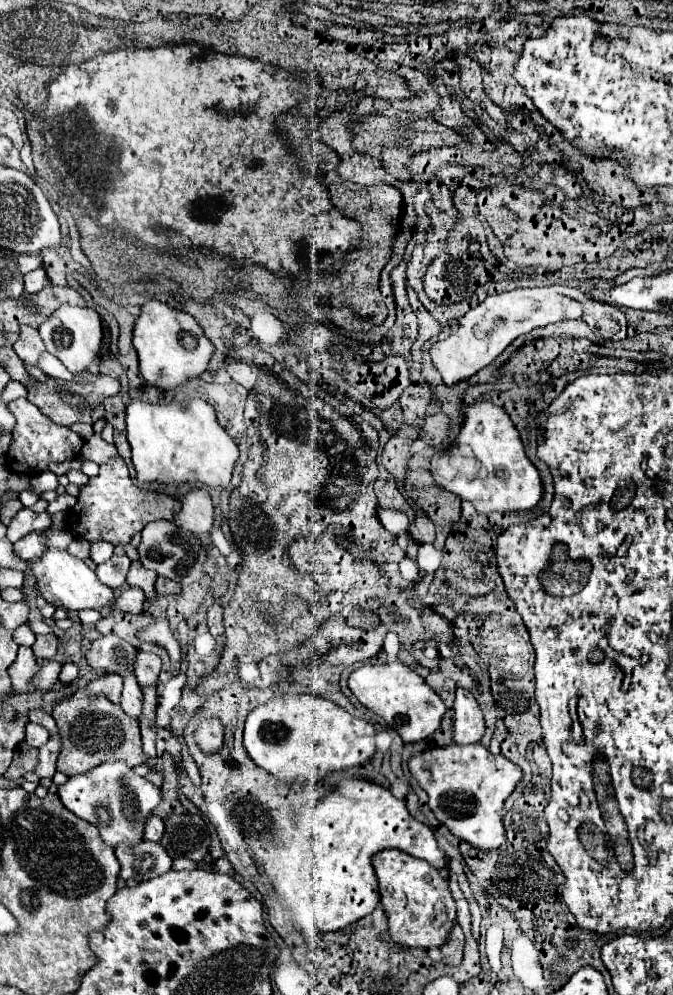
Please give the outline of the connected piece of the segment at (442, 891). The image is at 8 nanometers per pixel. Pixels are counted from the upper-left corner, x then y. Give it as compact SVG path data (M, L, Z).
M382 850L372 858L378 882L380 902L388 918L388 934L396 944L414 948L440 948L448 942L456 922L456 902L450 894L448 880L428 862L402 850Z

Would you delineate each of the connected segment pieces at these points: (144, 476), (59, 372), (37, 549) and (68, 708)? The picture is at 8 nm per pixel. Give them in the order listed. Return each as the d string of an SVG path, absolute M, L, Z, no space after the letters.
M132 400L126 406L128 442L132 448L132 462L136 466L136 480L184 484L200 482L206 486L226 488L238 460L238 446L218 424L214 408L204 400L146 404Z
M44 352L42 356L40 356L40 364L38 364L38 368L42 370L42 372L46 372L48 376L52 376L52 378L60 378L60 380L76 380L76 374L72 374L72 372L68 372L68 368L58 360L58 358L54 358L52 354L48 354L48 352Z
M48 530L40 532L40 534L30 532L30 536L24 536L22 540L14 542L14 552L26 562L32 562L32 558L40 558L46 552L48 534L50 534Z
M78 686L78 692L60 700L54 706L54 720L62 736L62 752L58 756L58 770L66 776L82 774L102 762L122 760L130 768L144 764L144 752L140 742L140 728L134 718L122 712L120 704L110 702L106 696L90 696L86 686Z

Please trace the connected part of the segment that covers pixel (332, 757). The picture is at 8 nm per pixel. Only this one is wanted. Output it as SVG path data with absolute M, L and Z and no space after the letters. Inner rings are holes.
M314 694L274 698L246 718L244 748L256 766L282 782L318 782L332 772L366 764L374 752L376 730L344 708Z

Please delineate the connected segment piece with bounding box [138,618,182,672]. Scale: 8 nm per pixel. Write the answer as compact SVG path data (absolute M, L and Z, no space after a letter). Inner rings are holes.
M164 618L158 620L158 622L152 622L148 628L138 632L138 636L146 642L154 642L154 644L164 646L170 654L170 660L172 660L172 672L178 672L178 662L180 662L180 652L182 650L180 650L180 644L172 638L168 622Z

